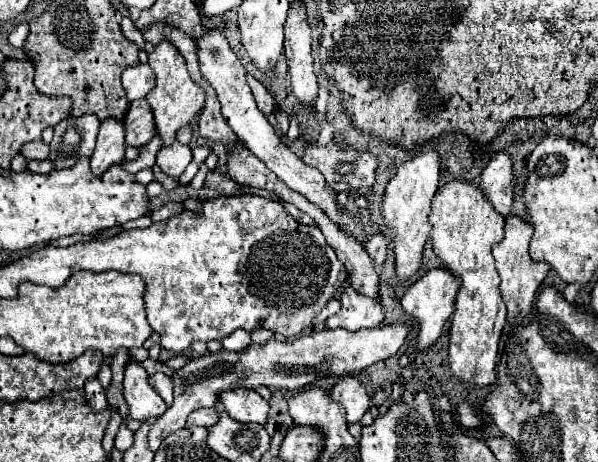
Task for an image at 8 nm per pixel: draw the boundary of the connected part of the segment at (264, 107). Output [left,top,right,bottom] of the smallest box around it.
[247,75,275,115]

